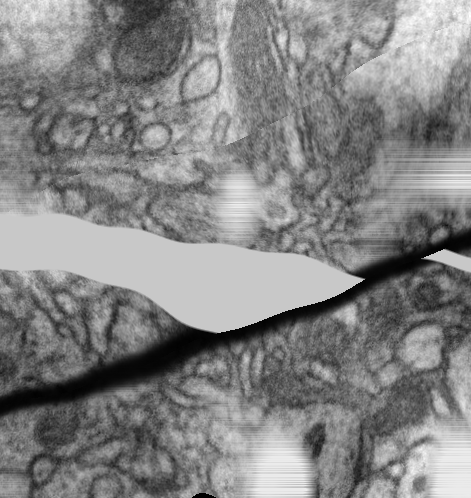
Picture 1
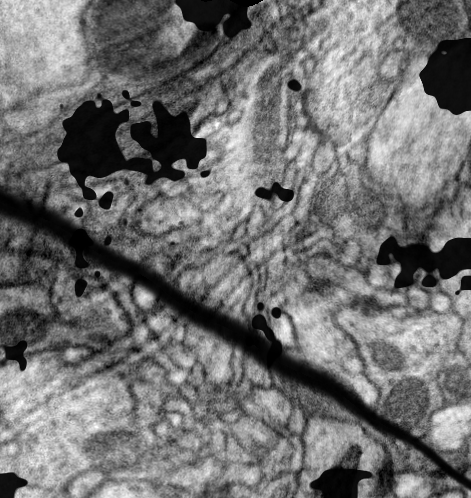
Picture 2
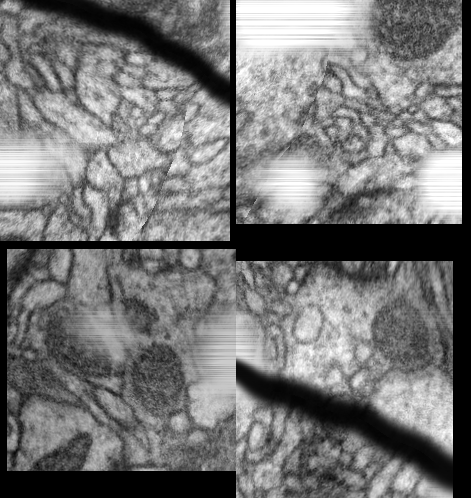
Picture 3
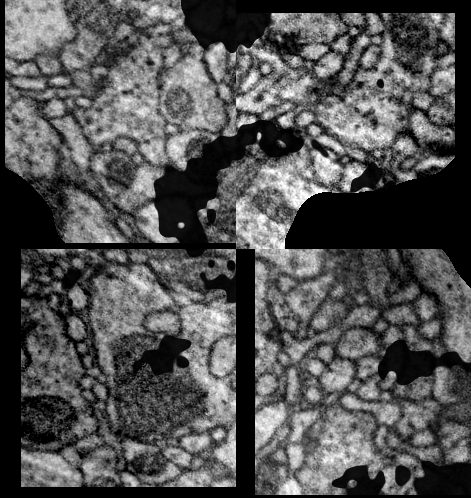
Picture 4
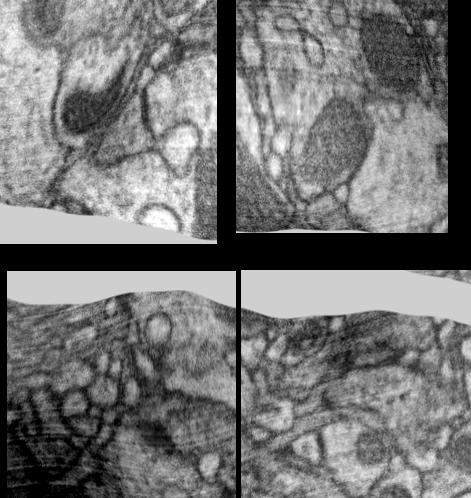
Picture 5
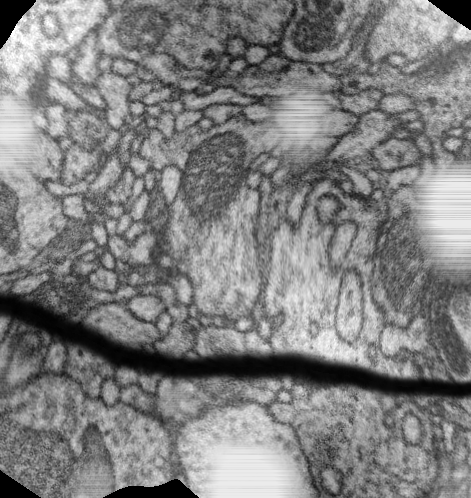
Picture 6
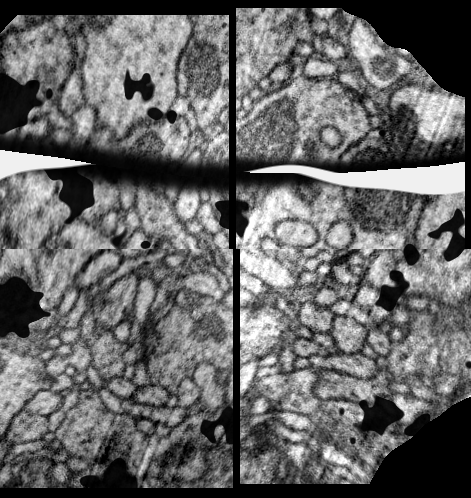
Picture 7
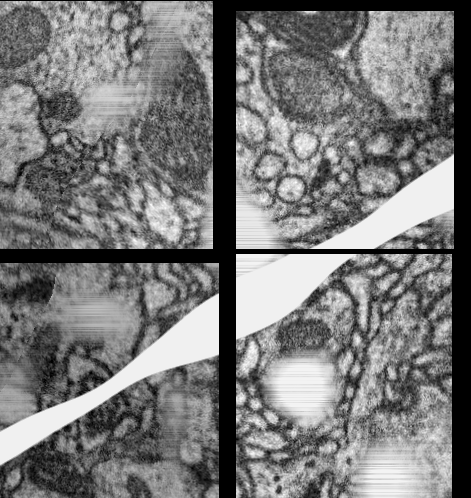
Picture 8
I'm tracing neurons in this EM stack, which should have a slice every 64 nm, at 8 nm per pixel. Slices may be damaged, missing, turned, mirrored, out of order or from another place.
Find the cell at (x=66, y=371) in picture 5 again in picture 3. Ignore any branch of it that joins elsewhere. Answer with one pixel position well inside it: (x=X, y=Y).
(x=100, y=172)

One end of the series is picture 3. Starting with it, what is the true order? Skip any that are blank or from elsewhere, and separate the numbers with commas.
3, 2, 6, 1, 8, 7, 4, 5

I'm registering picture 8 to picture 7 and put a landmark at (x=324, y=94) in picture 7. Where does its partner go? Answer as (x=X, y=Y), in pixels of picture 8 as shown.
(x=190, y=17)

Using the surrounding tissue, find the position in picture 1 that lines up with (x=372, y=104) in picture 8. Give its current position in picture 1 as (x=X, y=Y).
(x=79, y=70)

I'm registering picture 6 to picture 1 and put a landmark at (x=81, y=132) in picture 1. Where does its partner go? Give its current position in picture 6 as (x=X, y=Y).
(x=386, y=157)

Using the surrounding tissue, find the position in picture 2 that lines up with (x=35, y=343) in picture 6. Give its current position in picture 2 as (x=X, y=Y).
(x=453, y=380)

